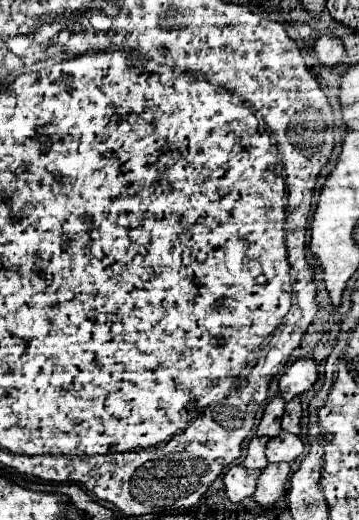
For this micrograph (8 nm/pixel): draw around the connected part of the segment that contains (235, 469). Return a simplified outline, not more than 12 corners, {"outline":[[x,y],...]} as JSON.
{"outline":[[233,465],[223,477],[227,499],[255,493],[261,471]]}

